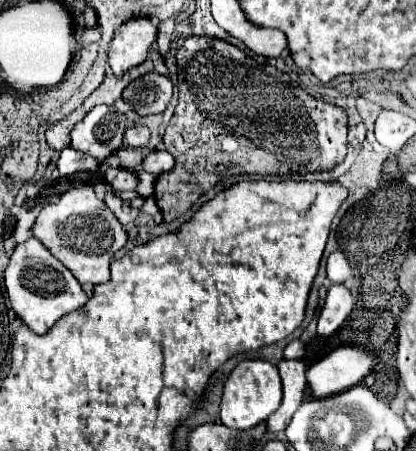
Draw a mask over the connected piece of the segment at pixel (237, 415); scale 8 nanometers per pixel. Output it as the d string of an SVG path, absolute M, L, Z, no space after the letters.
M244 360L232 370L228 382L224 384L220 420L228 428L248 430L264 422L272 412L276 412L280 402L282 402L282 382L278 376L278 368L266 360Z

